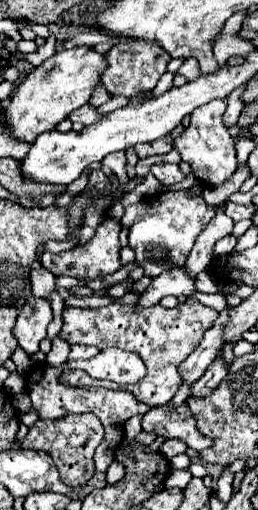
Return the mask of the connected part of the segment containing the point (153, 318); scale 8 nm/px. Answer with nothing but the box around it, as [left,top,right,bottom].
[59,297,217,407]

